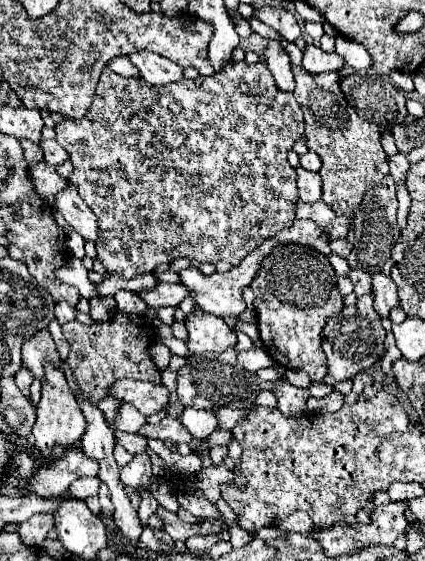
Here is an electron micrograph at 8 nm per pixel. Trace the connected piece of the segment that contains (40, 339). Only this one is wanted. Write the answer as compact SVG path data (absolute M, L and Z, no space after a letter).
M49 329L39 331L37 335L33 335L23 343L23 363L33 371L33 375L39 381L45 379L45 373L43 373L45 359L49 359L51 363L61 363Z

